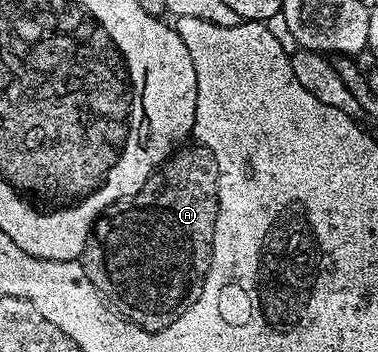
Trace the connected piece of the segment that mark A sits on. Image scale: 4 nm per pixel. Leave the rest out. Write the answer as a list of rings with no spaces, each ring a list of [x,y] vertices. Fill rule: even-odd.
[[[184,144],[155,171],[141,192],[110,206],[95,223],[93,241],[81,255],[83,270],[116,314],[145,330],[169,328],[169,324],[173,324],[173,320],[182,316],[201,296],[201,288],[211,267],[211,245],[218,215],[217,160],[209,148]]]

